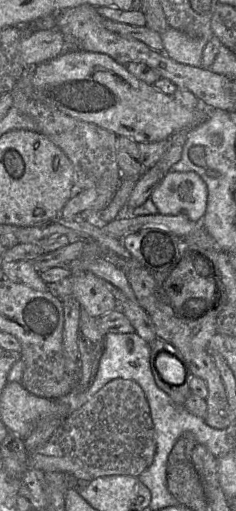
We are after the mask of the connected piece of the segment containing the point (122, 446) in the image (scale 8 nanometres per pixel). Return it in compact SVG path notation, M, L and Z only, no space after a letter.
M118 378L68 415L44 445L28 453L28 467L68 472L87 481L108 475L138 477L152 464L156 448L150 407L142 388L135 381Z

